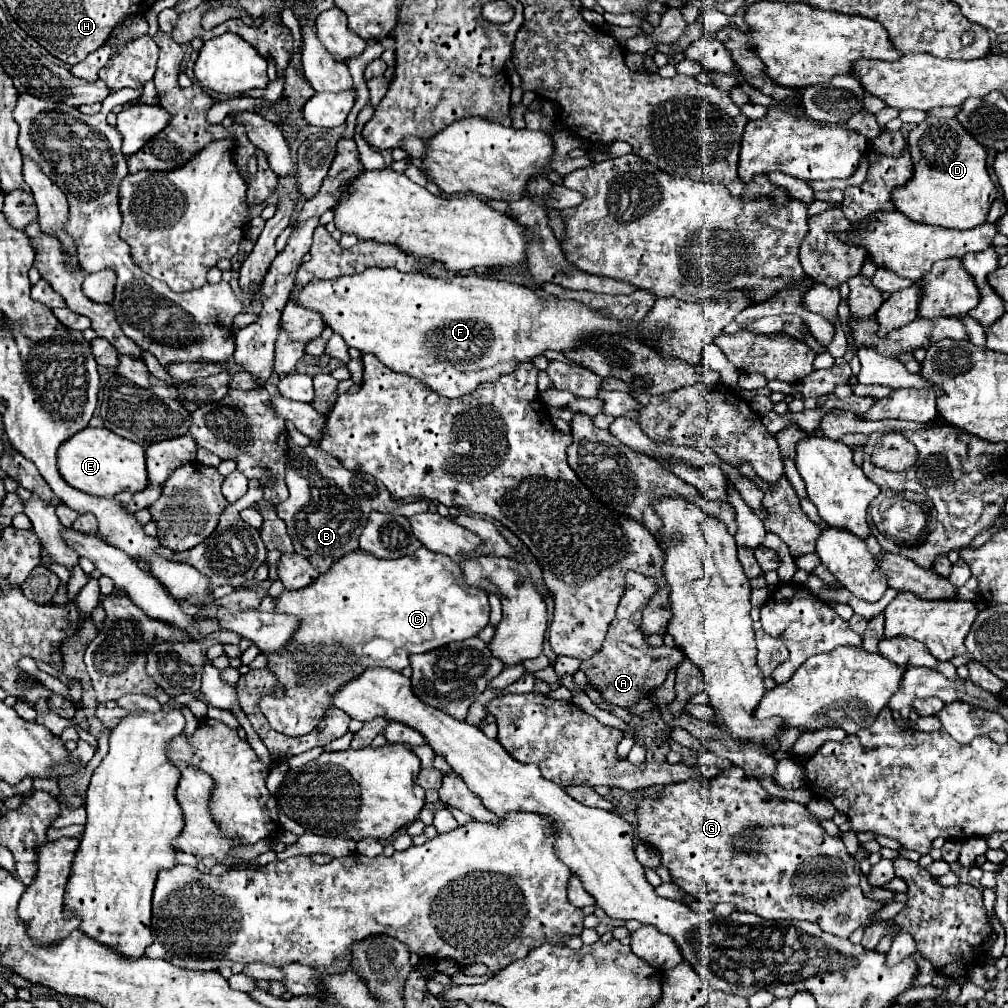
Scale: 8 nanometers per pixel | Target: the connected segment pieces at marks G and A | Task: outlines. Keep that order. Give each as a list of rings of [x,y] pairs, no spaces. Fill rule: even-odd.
[[[732,768],[732,770],[724,770],[722,776],[714,778],[714,780],[687,780],[670,786],[664,786],[662,790],[658,790],[658,796],[646,796],[638,802],[636,808],[636,816],[638,816],[638,838],[650,846],[654,846],[660,852],[662,858],[662,866],[668,868],[672,882],[678,884],[684,892],[692,894],[698,900],[708,900],[708,902],[730,902],[734,904],[740,912],[752,912],[758,914],[766,920],[808,920],[808,922],[816,922],[824,932],[830,932],[838,938],[848,938],[856,928],[866,926],[870,922],[870,916],[882,906],[880,902],[868,900],[862,890],[860,890],[860,864],[846,852],[846,846],[840,838],[832,838],[826,834],[826,830],[820,826],[820,822],[816,818],[812,818],[812,814],[806,810],[804,804],[792,802],[792,800],[782,800],[782,798],[774,798],[770,796],[758,782],[758,778],[748,776],[744,770],[740,768]],[[812,858],[836,858],[842,864],[808,864]]]
[[[636,572],[626,574],[626,590],[620,598],[616,618],[612,620],[612,624],[606,632],[602,650],[598,654],[594,654],[592,658],[582,660],[582,664],[580,664],[580,670],[586,674],[592,688],[596,688],[608,704],[630,708],[638,700],[648,698],[652,690],[656,690],[658,686],[664,684],[664,680],[668,676],[668,668],[676,668],[684,658],[680,648],[650,646],[646,642],[646,636],[640,630],[642,610],[652,600],[652,596],[658,592],[656,584],[658,584],[656,578],[636,574]]]

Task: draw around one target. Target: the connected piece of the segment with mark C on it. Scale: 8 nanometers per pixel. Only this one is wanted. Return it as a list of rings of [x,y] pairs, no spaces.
[[[418,548],[414,556],[402,556],[396,560],[380,560],[364,550],[348,552],[306,588],[298,592],[284,590],[278,598],[274,598],[274,610],[296,616],[298,630],[290,638],[290,644],[278,652],[264,654],[268,660],[266,670],[278,676],[284,696],[264,696],[260,700],[260,710],[270,726],[286,736],[310,734],[334,706],[332,696],[364,670],[382,666],[402,672],[410,664],[410,654],[434,650],[438,646],[476,636],[488,624],[490,616],[488,596],[480,588],[464,584],[458,564],[454,564],[448,556],[430,552],[428,548]]]

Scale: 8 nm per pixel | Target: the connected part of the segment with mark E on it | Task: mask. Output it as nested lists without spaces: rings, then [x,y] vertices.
[[[86,426],[82,432],[76,432],[74,438],[60,444],[58,470],[60,470],[60,476],[72,488],[78,488],[90,496],[102,496],[102,498],[112,498],[124,490],[140,492],[142,488],[146,488],[146,482],[148,482],[144,448],[140,444],[134,444],[126,438],[116,436],[106,428]]]

